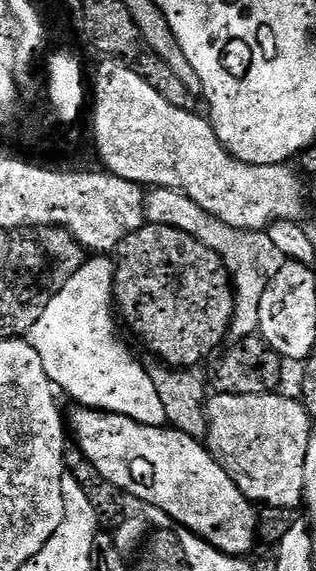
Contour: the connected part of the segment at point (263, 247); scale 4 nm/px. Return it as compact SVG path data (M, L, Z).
M157 187L146 192L145 219L147 223L160 223L173 229L181 229L221 256L231 273L231 282L235 289L235 312L231 318L230 338L238 341L256 334L259 330L261 297L285 262L281 249L273 245L266 230L242 231L233 225L225 225L225 221L213 217L213 213L201 209L197 201L168 187Z

